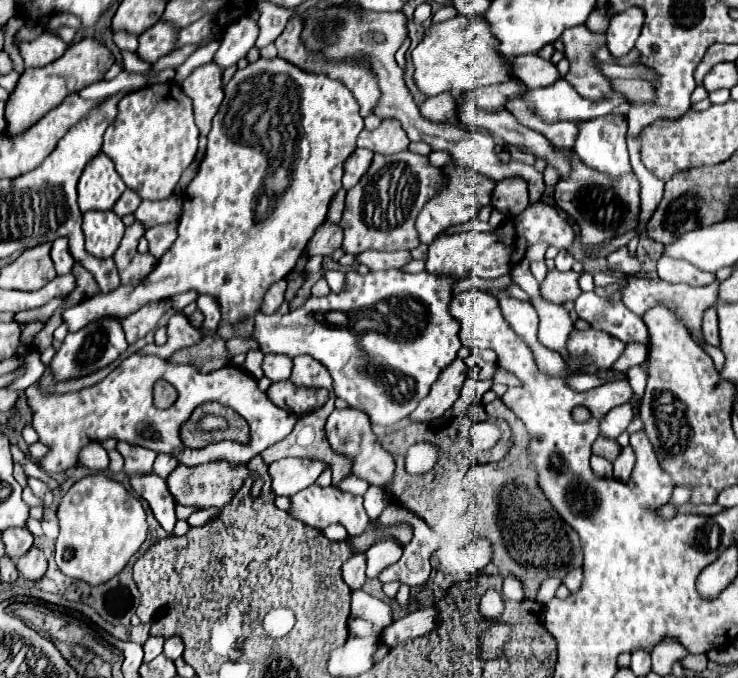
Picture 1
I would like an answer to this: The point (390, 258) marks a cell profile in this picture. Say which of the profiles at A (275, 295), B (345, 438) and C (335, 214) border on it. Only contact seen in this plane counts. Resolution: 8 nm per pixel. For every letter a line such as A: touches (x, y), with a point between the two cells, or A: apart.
A: apart
B: apart
C: apart

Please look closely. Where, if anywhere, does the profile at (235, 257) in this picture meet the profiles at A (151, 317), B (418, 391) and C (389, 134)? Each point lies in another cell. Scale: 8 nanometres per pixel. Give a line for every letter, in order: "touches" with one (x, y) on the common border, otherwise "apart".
A: touches (146, 304)
B: touches (253, 323)
C: touches (358, 135)

